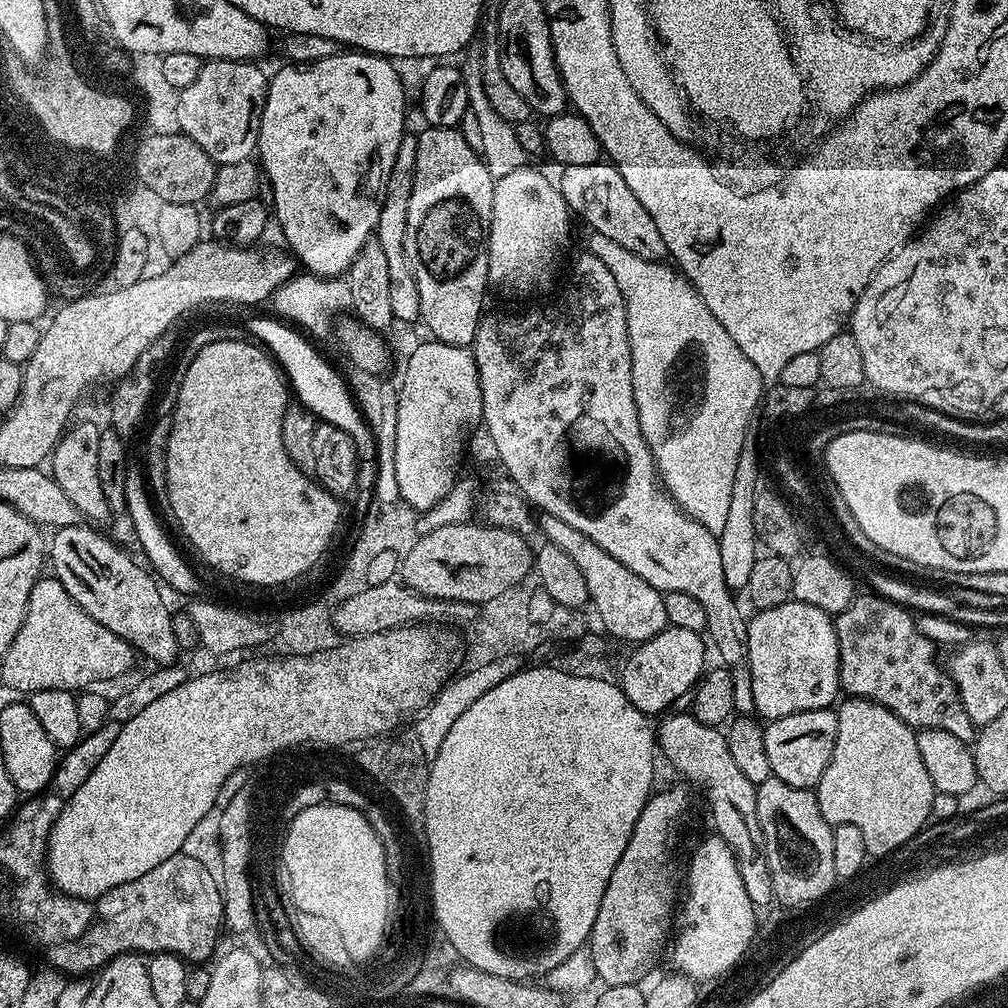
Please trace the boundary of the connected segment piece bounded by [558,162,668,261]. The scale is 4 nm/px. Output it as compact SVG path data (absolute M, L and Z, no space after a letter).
M611 162L572 166L564 168L561 173L560 180L558 176L558 187L568 204L568 211L579 219L581 216L592 232L606 234L606 238L618 242L618 246L630 250L630 254L638 254L638 258L663 261L668 256L666 242L662 242L662 234L658 234L654 218L646 214L646 206L642 206L642 202L634 198L634 190L626 186L626 178L618 174Z

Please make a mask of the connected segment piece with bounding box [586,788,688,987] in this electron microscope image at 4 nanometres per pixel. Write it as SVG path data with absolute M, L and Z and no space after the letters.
M668 788L665 792L660 790L653 791L652 795L648 797L646 806L642 810L642 814L638 814L638 822L634 826L634 830L630 834L630 842L626 846L626 850L622 854L622 858L618 858L618 866L614 866L614 874L610 874L610 882L606 882L606 894L602 894L602 902L598 906L598 918L594 918L594 926L592 927L592 935L589 936L587 942L587 950L592 962L593 973L595 977L603 981L605 987L637 985L641 983L655 966L658 956L662 950L662 946L669 939L670 929L674 924L674 909L678 904L678 892L676 896L676 860L672 857L672 839L676 836L676 823L684 816L684 811L688 808L688 796L680 788Z

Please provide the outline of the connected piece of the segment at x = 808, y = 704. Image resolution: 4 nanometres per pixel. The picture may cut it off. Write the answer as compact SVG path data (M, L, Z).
M790 599L782 606L773 608L761 608L755 613L756 617L748 620L748 665L750 674L754 682L754 706L765 721L771 722L789 716L795 712L805 712L806 710L818 710L819 708L832 708L837 703L836 692L841 691L840 687L840 651L838 650L838 638L836 637L836 626L833 617L827 612L818 610L818 606L810 606L801 600Z

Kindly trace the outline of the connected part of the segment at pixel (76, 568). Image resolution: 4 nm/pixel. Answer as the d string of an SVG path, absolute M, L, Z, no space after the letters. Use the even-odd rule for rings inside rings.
M78 523L55 529L51 536L50 568L52 564L55 579L62 582L66 594L70 594L94 622L102 622L110 634L122 638L139 655L141 652L146 659L153 660L153 665L177 663L176 655L181 655L182 649L174 638L173 613L168 612L156 576L95 527Z

